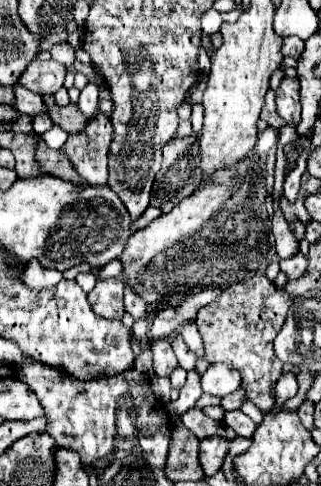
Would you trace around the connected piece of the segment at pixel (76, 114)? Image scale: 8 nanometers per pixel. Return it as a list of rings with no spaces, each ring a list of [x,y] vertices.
[[[45,95],[44,102],[48,105],[48,113],[50,113],[50,119],[54,121],[54,125],[58,125],[58,127],[62,127],[64,131],[68,131],[68,133],[80,133],[82,129],[84,129],[84,125],[86,125],[86,117],[80,113],[80,109],[78,109],[78,105],[74,105],[74,103],[70,103],[68,107],[58,107],[56,103],[54,103],[54,97],[52,95]]]

